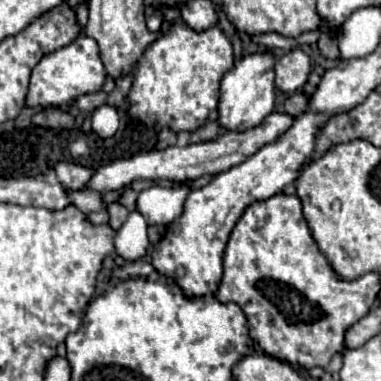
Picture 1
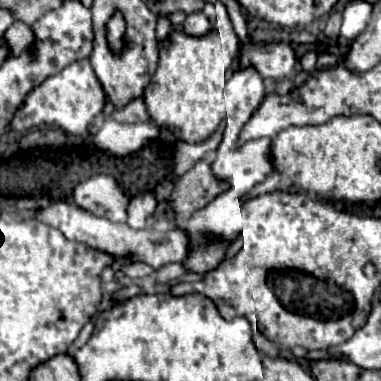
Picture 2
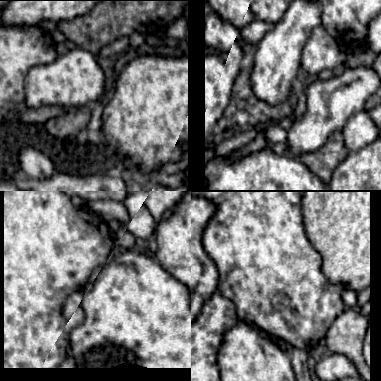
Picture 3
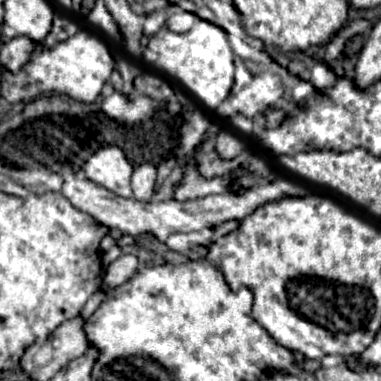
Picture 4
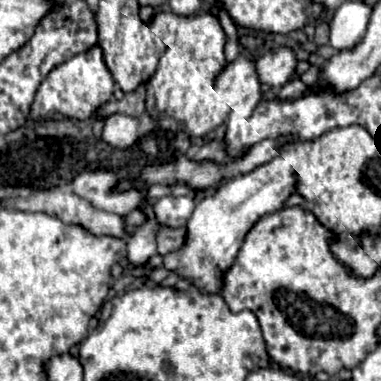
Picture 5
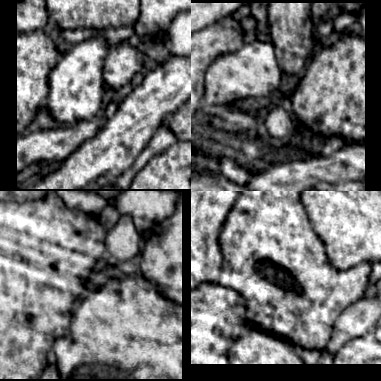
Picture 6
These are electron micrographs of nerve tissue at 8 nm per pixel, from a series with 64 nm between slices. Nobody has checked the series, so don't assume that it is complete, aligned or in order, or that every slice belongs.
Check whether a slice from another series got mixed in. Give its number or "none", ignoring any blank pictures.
none

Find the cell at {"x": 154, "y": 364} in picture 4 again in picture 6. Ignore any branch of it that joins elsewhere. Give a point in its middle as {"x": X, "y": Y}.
{"x": 134, "y": 360}

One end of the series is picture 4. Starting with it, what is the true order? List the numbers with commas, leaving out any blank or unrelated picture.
4, 2, 5, 1, 6, 3

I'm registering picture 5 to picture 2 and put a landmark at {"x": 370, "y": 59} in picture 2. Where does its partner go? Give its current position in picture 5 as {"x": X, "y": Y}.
{"x": 363, "y": 67}

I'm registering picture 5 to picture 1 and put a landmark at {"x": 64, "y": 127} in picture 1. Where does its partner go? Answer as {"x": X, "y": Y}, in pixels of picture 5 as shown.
{"x": 74, "y": 135}

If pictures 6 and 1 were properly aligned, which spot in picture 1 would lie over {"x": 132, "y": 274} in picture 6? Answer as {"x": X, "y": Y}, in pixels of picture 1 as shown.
{"x": 141, "y": 276}

